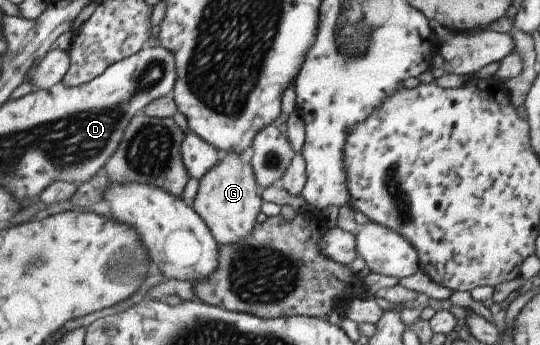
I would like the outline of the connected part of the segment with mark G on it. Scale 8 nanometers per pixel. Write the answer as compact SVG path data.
M228 152L205 177L200 180L196 198L191 202L194 212L206 223L218 245L236 244L246 240L257 225L263 200L249 161L242 161L241 154Z

